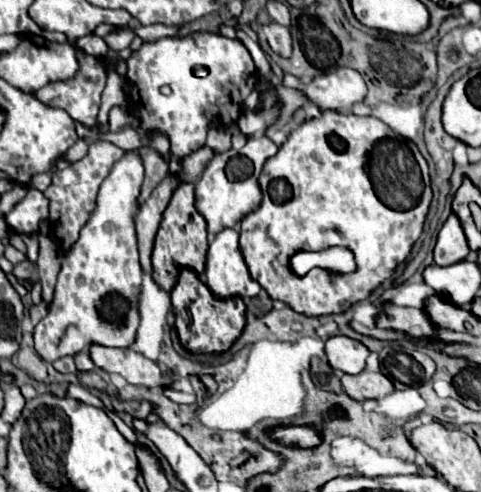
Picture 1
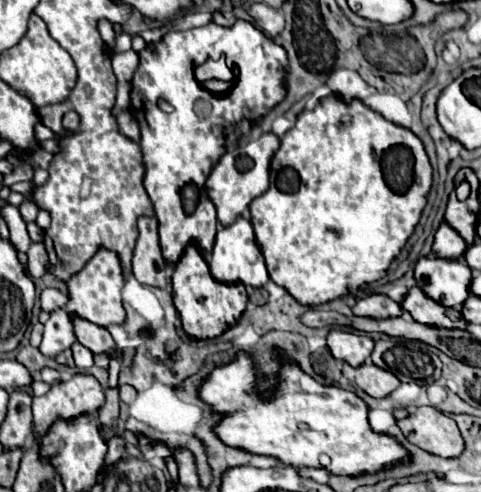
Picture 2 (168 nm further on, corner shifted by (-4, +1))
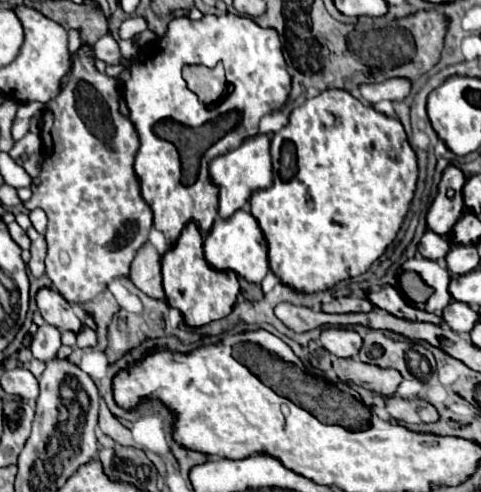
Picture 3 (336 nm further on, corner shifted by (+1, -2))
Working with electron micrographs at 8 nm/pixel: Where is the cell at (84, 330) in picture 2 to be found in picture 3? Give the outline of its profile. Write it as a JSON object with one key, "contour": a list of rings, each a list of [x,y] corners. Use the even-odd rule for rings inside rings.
{"contour":[[[41,289],[37,293],[37,307],[49,325],[61,331],[73,331],[75,335],[83,331],[83,323],[73,313],[71,305],[55,289]]]}

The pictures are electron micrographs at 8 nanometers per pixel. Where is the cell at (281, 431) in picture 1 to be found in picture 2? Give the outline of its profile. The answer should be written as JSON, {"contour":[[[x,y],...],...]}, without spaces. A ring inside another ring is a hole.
{"contour":[[[274,348],[278,360],[278,382],[272,390],[256,392],[258,364],[244,350],[228,364],[210,370],[208,378],[198,386],[198,396],[220,414],[214,426],[216,436],[232,448],[250,454],[262,454],[280,460],[282,464],[322,468],[320,454],[330,456],[330,470],[336,476],[362,476],[380,470],[390,470],[396,464],[412,462],[410,452],[390,434],[378,434],[370,428],[368,406],[354,392],[334,385],[320,384],[310,378],[298,362],[284,356]]]}

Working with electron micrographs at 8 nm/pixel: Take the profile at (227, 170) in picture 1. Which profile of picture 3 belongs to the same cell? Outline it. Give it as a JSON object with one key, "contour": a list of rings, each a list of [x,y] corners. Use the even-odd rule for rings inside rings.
{"contour":[[[255,135],[251,139],[245,139],[241,147],[211,161],[209,175],[211,175],[211,181],[219,187],[219,217],[221,219],[229,219],[237,209],[241,209],[249,201],[253,191],[271,187],[273,173],[271,173],[269,145],[271,145],[271,139],[267,135]]]}

